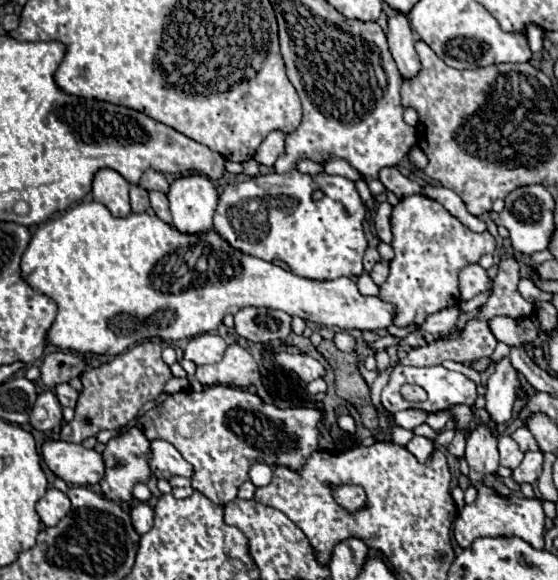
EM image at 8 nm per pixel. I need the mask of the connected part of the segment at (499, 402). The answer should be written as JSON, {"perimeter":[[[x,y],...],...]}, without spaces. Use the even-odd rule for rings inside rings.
{"perimeter":[[[504,357],[496,363],[496,369],[486,383],[486,411],[494,425],[506,425],[512,419],[516,387],[518,371],[512,367],[510,359]]]}

